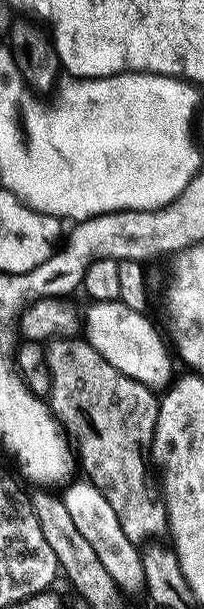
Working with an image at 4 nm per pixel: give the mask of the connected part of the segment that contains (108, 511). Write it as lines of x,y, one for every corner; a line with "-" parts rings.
87,479
73,480
68,490
62,493
66,503
66,511
70,511
70,519
78,526
78,532
94,547
98,559
102,559
102,567
110,571
116,586
121,590
132,589
138,585
138,579
144,575
144,558
137,542
126,539
126,531
122,531
122,523
118,523
118,515
114,515
114,507
106,503
106,495
98,491

